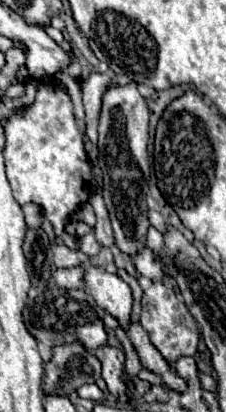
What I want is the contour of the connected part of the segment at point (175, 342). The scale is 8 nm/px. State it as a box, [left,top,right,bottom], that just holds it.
[141,281,199,365]

